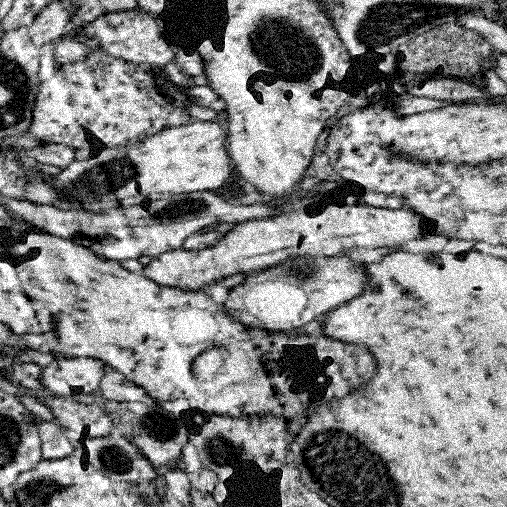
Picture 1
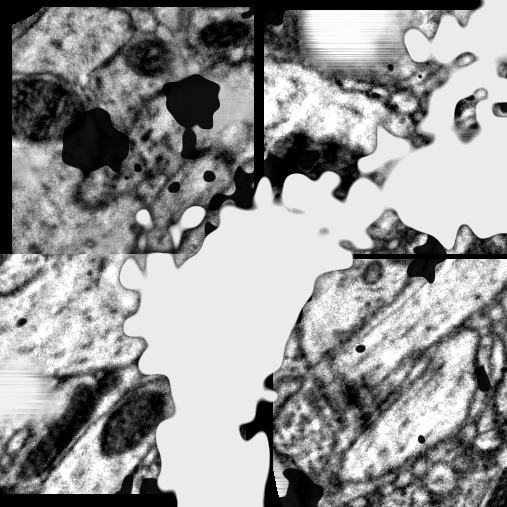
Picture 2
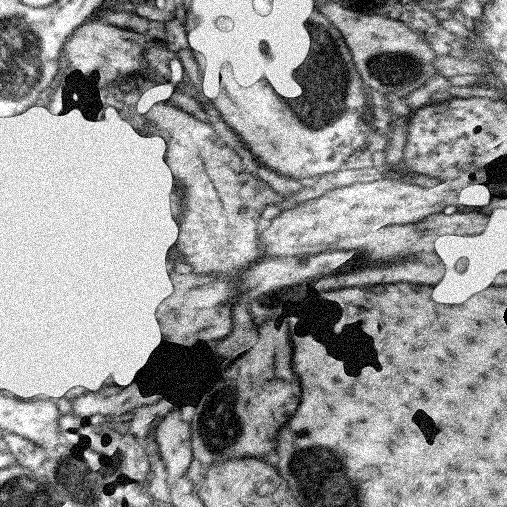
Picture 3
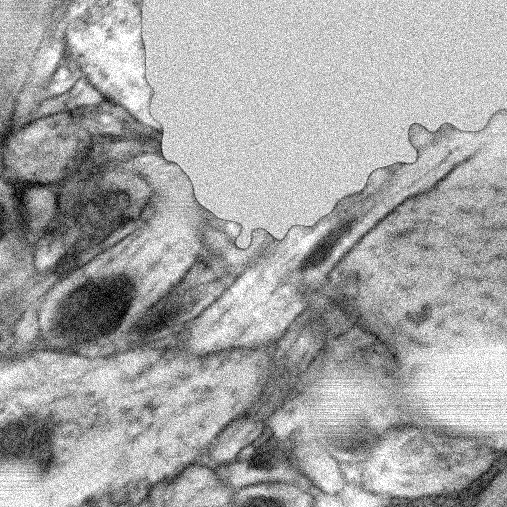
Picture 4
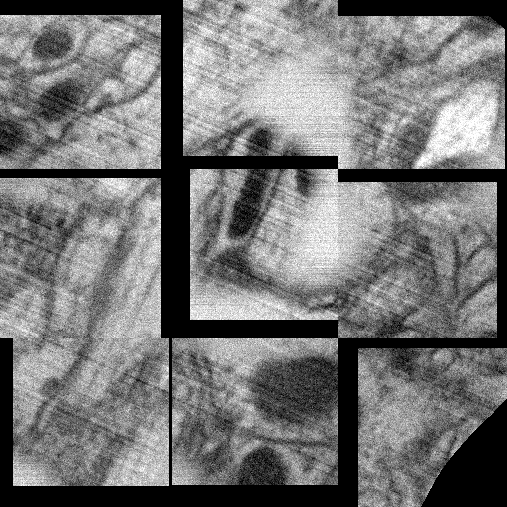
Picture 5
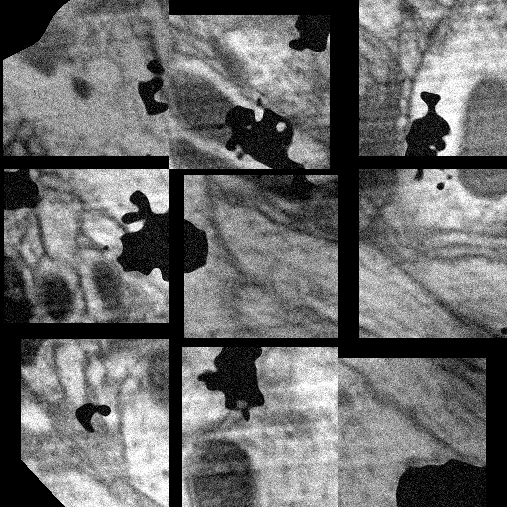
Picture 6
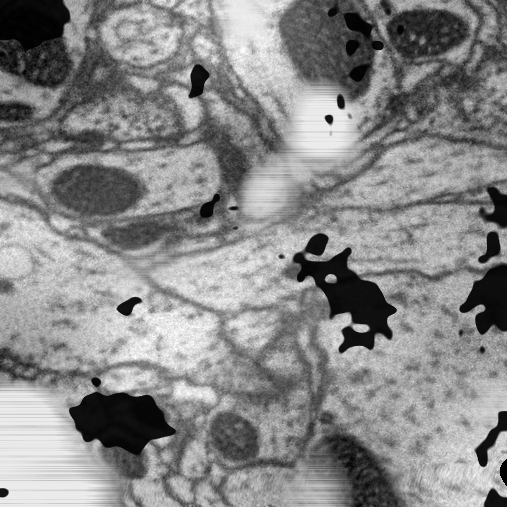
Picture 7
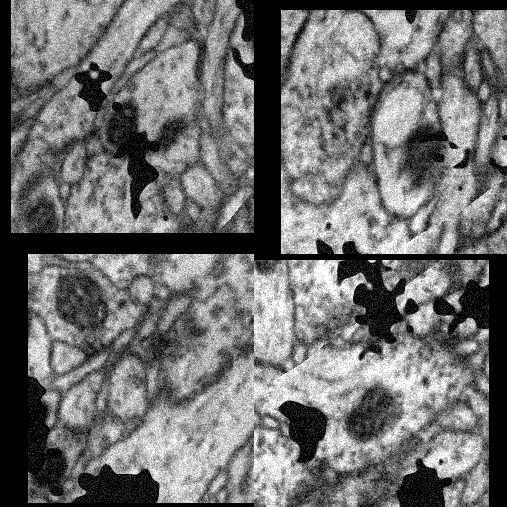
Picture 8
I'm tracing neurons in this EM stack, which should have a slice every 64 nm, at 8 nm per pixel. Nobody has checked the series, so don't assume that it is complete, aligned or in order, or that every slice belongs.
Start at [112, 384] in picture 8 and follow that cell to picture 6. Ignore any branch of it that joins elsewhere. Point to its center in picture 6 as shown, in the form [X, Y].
[103, 233]

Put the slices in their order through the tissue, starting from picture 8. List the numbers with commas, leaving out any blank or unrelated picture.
8, 1, 5, 2, 6, 7, 4, 3

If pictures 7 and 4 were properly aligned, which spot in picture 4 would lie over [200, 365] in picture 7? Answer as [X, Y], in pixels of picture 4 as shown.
[283, 392]

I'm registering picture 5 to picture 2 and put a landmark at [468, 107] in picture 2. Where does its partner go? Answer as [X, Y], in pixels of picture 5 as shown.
[406, 316]

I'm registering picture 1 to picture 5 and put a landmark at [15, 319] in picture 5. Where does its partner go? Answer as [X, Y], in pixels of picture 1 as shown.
[363, 326]

